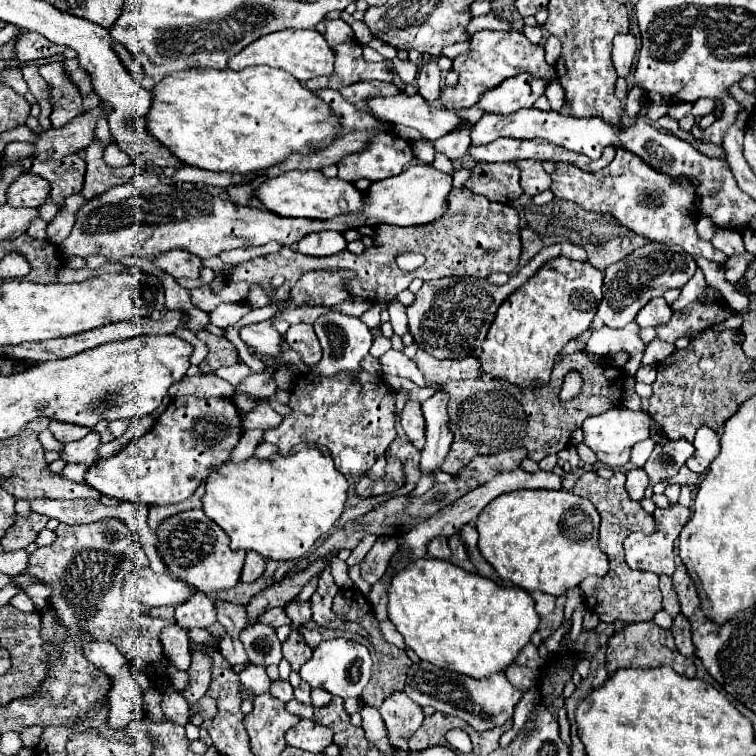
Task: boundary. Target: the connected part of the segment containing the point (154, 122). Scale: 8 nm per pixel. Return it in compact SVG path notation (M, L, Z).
M208 67L170 73L152 89L152 109L148 111L144 129L160 145L164 145L180 163L208 171L248 173L278 165L292 153L314 153L324 149L340 133L336 115L312 91L304 89L290 73L274 67L248 67L244 71L216 71Z

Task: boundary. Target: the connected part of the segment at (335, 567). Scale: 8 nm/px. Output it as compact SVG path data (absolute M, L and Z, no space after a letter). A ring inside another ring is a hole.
M336 557L336 561L332 561L330 569L332 569L332 577L334 577L334 581L336 581L338 585L344 583L344 587L352 587L352 579L348 577L348 565L346 565L344 561L340 561L340 559Z

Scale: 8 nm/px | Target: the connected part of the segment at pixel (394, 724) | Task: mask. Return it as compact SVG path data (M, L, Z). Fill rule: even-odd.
M392 693L380 707L380 715L388 727L388 739L392 747L406 753L408 737L414 735L414 731L422 725L422 707L416 705L406 693Z

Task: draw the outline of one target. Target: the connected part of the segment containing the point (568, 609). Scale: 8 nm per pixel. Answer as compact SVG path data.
M575 588L572 590L569 590L566 594L567 600L564 608L564 617L567 619L571 618L571 615L575 608L583 603L583 598L579 595L579 588Z

